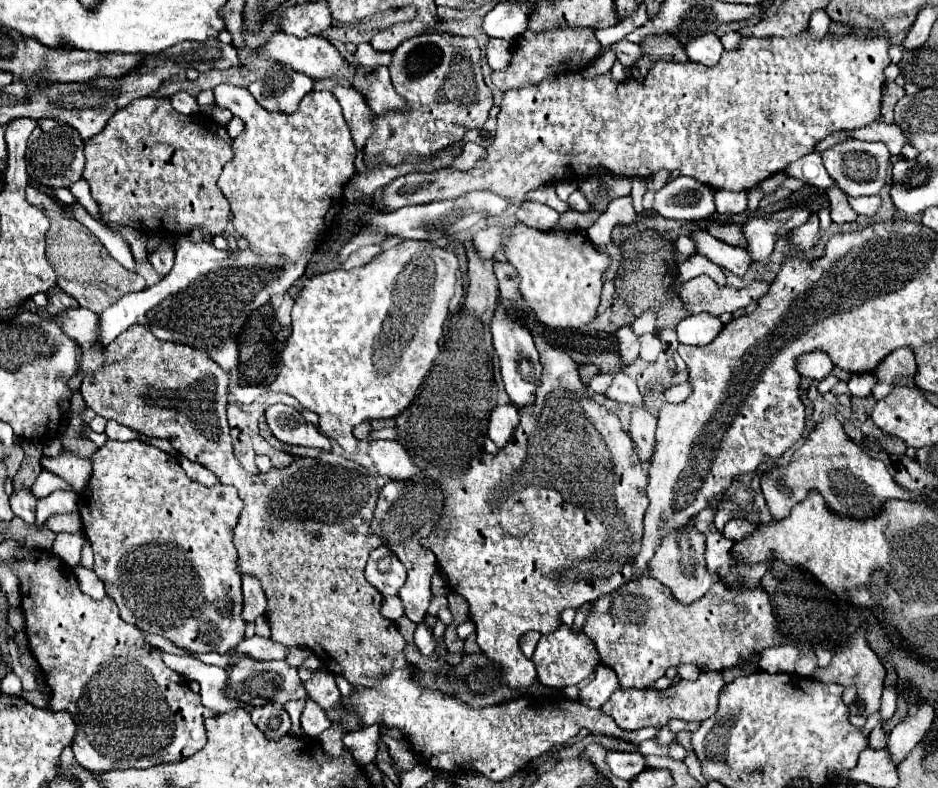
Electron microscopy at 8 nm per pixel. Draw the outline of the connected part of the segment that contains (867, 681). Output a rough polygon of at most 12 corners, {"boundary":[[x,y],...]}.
{"boundary":[[864,628],[826,668],[824,684],[854,686],[866,717],[880,708],[886,670]]}

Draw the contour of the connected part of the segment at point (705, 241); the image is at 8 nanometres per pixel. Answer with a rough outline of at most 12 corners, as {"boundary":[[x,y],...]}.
{"boundary":[[706,230],[692,234],[698,252],[744,276],[752,258],[744,248],[722,244]]}

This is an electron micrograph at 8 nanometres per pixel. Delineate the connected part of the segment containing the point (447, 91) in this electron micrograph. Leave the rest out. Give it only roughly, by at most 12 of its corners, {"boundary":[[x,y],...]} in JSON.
{"boundary":[[424,32],[392,52],[408,112],[374,118],[368,166],[430,156],[482,128],[474,38]]}

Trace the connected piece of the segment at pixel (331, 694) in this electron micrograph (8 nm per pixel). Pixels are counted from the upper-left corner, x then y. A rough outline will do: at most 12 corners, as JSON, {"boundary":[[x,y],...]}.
{"boundary":[[318,672],[304,684],[326,710],[338,710],[342,696],[334,674]]}

